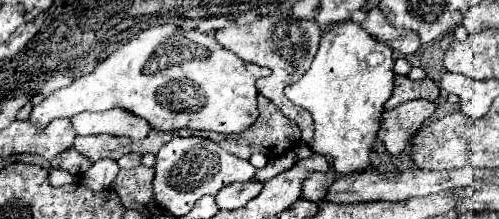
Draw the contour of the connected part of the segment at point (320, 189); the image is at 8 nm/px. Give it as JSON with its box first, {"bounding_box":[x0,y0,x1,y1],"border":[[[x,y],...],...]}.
{"bounding_box":[302,173,334,203],"border":[[[312,173],[304,183],[302,183],[302,197],[314,203],[324,203],[326,201],[326,189],[334,183],[334,173]]]}

